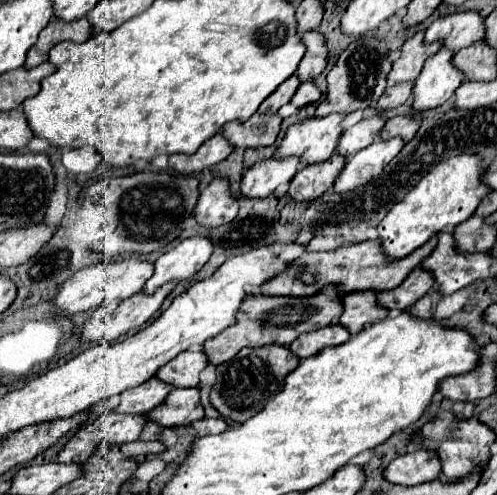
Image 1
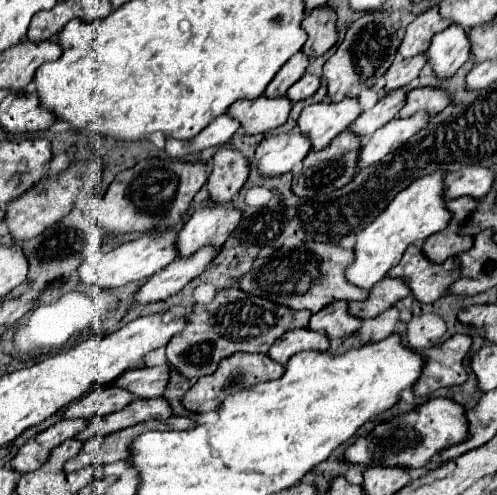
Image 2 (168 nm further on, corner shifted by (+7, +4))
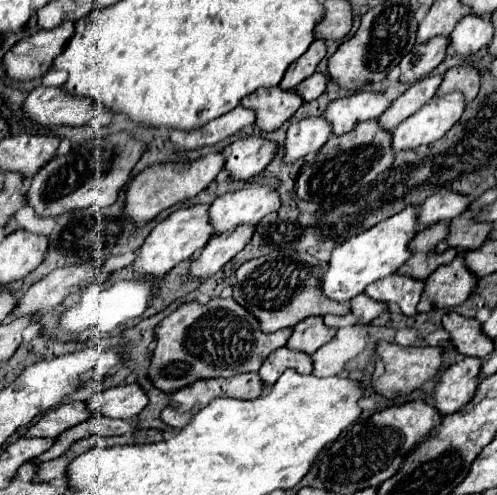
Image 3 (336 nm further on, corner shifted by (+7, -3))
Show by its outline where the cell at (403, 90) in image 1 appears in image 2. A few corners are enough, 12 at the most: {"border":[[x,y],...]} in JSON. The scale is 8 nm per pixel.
{"border":[[428,57],[396,59],[384,75],[386,91],[408,85]]}

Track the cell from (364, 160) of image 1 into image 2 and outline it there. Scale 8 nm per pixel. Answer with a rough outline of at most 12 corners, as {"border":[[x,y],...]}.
{"border":[[418,111],[366,137],[360,169],[378,163],[430,121]]}

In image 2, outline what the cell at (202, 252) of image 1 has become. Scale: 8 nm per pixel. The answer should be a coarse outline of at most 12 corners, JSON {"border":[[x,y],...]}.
{"border":[[196,209],[178,235],[178,257],[224,245],[242,209]]}

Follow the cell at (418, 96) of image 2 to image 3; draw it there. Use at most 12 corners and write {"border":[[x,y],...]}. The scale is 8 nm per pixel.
{"border":[[462,62],[444,74],[436,96],[462,92],[468,104],[480,88],[478,70]]}

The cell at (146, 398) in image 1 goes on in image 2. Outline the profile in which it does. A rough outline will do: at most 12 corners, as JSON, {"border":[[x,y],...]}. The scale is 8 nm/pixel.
{"border":[[98,387],[68,405],[62,419],[90,419],[124,409],[132,393]]}

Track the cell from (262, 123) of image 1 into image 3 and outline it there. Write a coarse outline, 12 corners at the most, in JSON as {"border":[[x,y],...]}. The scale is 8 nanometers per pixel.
{"border":[[260,88],[240,104],[262,132],[278,130],[302,106],[294,90]]}

